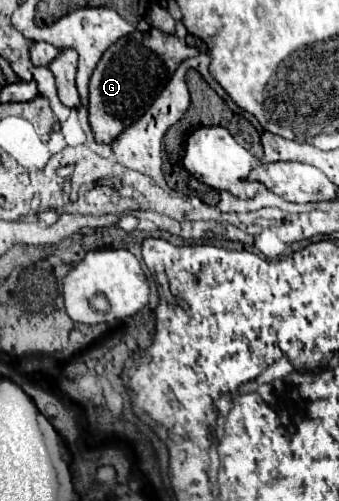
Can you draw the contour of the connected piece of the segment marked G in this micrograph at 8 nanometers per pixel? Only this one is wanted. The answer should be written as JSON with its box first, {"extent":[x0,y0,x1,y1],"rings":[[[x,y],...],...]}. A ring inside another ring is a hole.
{"extent":[89,28,197,144],"rings":[[[151,28],[145,34],[133,32],[107,48],[89,82],[89,122],[95,140],[111,144],[113,138],[137,118],[137,114],[143,114],[149,108],[149,102],[157,98],[177,66],[197,54],[195,48],[181,42],[175,34],[165,34],[157,28]]]}

